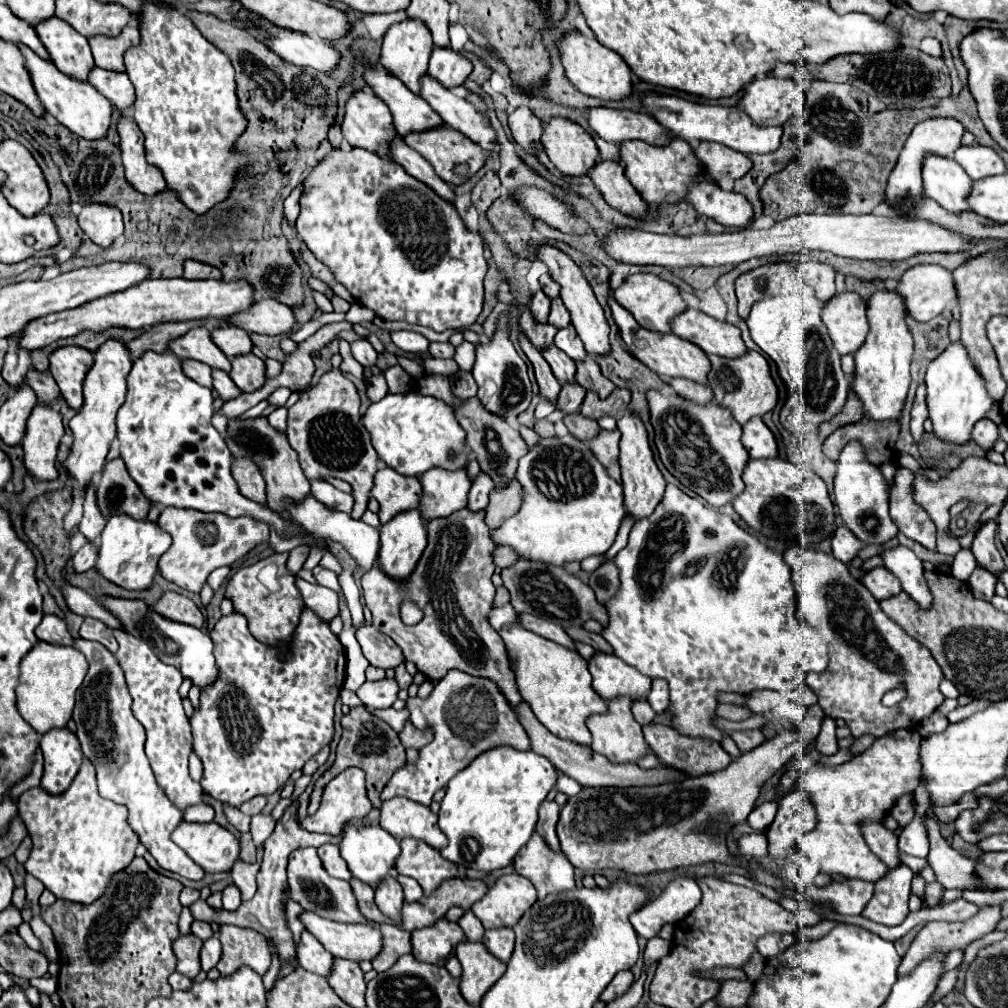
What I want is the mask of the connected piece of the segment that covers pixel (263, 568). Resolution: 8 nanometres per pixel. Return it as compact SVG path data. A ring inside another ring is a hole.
M274 553L250 567L242 567L226 585L226 597L234 601L234 609L238 613L248 617L252 635L270 645L290 641L298 625L300 611L304 609L304 601L294 585L294 577L288 573L287 559L288 553Z

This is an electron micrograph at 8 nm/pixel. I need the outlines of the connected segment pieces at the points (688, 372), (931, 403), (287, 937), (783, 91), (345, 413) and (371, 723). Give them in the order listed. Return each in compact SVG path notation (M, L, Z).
M610 297L610 309L612 309L612 317L614 317L614 321L616 321L618 329L620 329L620 337L622 337L622 341L624 341L624 345L628 347L628 351L630 351L640 363L644 363L648 369L652 369L652 371L658 373L660 377L668 377L668 379L672 379L672 377L684 377L684 379L690 379L690 381L694 381L694 383L708 385L710 361L708 361L706 353L704 353L698 345L694 345L694 343L690 343L690 341L686 341L686 339L680 339L680 337L676 337L674 333L664 335L664 333L656 333L656 331L642 329L642 327L636 323L636 319L634 319L624 307L620 307L618 301L612 299L612 297Z
M962 341L950 343L944 353L940 353L926 371L926 387L928 387L928 411L934 423L934 433L944 441L966 443L972 433L972 425L984 417L992 407L998 405L986 389L986 381L976 369L970 353L962 345Z
M288 807L284 811L284 815L278 819L276 823L276 829L274 833L266 839L264 843L264 857L262 857L262 863L260 863L260 871L258 871L258 891L256 895L250 899L250 901L244 901L236 911L224 911L224 909L214 909L210 907L206 901L196 901L190 905L192 909L192 915L194 919L198 921L216 921L218 925L222 923L232 923L232 925L238 925L238 927L250 927L258 933L262 933L266 939L272 939L276 943L276 949L278 949L278 955L282 961L288 961L296 955L296 947L292 943L292 935L290 931L286 929L286 915L284 915L284 889L286 889L286 863L288 863L288 855L294 851L294 849L300 849L300 847L320 847L324 843L334 843L338 845L342 841L342 835L326 835L326 833L310 833L306 829L302 829L298 823L296 823L296 809L294 807Z
M758 77L744 87L738 107L744 109L758 127L782 125L792 113L792 99L804 99L804 91L792 79Z
M332 369L320 377L320 381L304 391L300 399L288 409L288 427L286 435L294 451L298 453L302 471L306 479L324 479L338 477L352 485L354 489L354 511L352 517L360 519L368 507L374 473L378 471L380 457L374 453L370 443L370 435L362 425L360 413L360 397L354 383L340 373L340 369Z
M356 707L352 709L348 715L342 717L342 739L338 743L336 749L336 761L334 765L316 781L314 791L310 795L310 805L308 805L308 815L314 815L318 811L320 805L320 795L324 785L336 777L340 771L344 771L346 767L360 767L366 771L368 777L368 797L372 797L374 807L380 807L380 791L384 789L384 785L390 781L390 777L396 773L396 769L406 765L406 753L404 747L396 735L396 731L392 731L382 719L374 717L370 711L366 711L364 707Z

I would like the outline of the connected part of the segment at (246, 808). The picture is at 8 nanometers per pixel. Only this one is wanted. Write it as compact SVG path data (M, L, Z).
M258 795L258 797L252 797L252 801L242 803L240 811L242 811L242 813L246 813L246 815L256 815L256 813L260 813L260 811L264 809L264 805L266 805L266 797Z

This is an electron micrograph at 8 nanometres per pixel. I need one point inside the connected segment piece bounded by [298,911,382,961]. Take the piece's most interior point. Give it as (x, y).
(355, 942)

